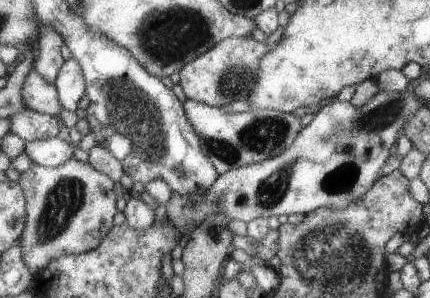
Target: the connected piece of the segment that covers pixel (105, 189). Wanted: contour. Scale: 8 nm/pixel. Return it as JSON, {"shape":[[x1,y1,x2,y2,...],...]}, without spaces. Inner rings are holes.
{"shape":[[83,157,71,158,57,167,33,164,21,174,19,180,27,198,27,226,18,241,23,248,23,262,33,272,33,278,39,276,47,264,63,254,80,255,95,250,107,238,115,224,117,210,117,192,115,182,100,170,95,170]]}

